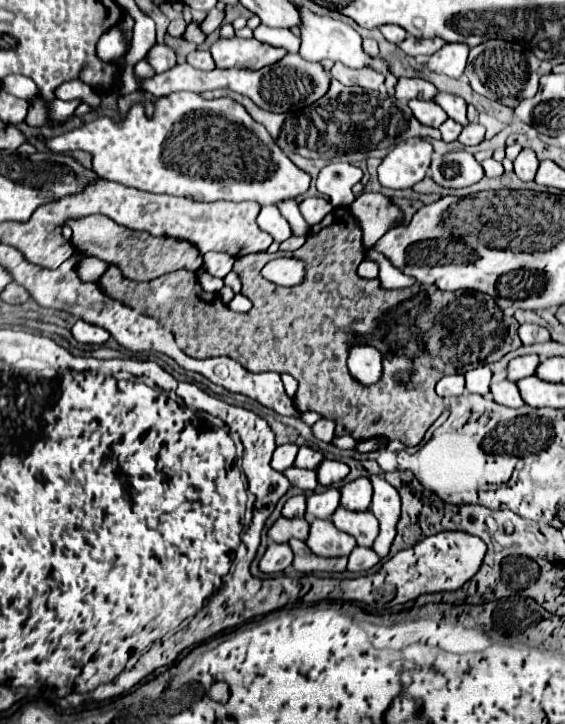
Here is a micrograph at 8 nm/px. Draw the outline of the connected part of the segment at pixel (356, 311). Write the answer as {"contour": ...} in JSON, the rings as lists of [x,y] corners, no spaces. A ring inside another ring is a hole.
{"contour":[[[338,207],[334,211],[330,211],[326,215],[326,219],[318,225],[314,225],[306,237],[306,243],[296,249],[294,253],[288,253],[290,257],[300,257],[304,263],[306,263],[306,277],[304,277],[304,283],[302,285],[296,285],[296,287],[280,287],[272,281],[266,281],[262,275],[260,275],[260,267],[264,267],[268,263],[268,253],[256,253],[256,255],[246,255],[246,257],[240,257],[236,259],[236,265],[234,265],[234,271],[240,275],[242,279],[242,295],[246,295],[248,299],[252,299],[254,307],[250,313],[234,313],[230,311],[226,305],[220,305],[220,295],[210,295],[206,293],[198,283],[196,283],[196,275],[190,273],[190,271],[176,271],[176,273],[170,273],[170,275],[164,275],[164,277],[158,277],[154,281],[148,281],[148,283],[138,283],[138,281],[130,281],[130,279],[124,279],[122,277],[122,271],[114,265],[108,267],[108,271],[100,277],[98,285],[102,287],[102,291],[116,299],[116,301],[122,301],[124,305],[136,309],[138,313],[144,313],[144,315],[150,315],[154,319],[158,319],[164,327],[172,329],[174,337],[176,337],[176,343],[178,347],[188,355],[188,357],[194,357],[194,359],[208,359],[208,357],[220,357],[220,355],[226,355],[230,359],[236,359],[244,369],[252,371],[252,373],[262,373],[262,371],[276,371],[276,373],[290,373],[296,377],[298,381],[298,391],[296,391],[296,397],[294,397],[294,403],[298,407],[298,411],[316,411],[320,413],[322,417],[330,419],[336,423],[336,437],[342,437],[342,435],[350,435],[354,437],[356,441],[364,441],[364,439],[372,439],[376,435],[386,435],[388,439],[398,439],[402,441],[406,447],[414,447],[422,441],[424,433],[428,431],[428,427],[442,415],[444,411],[444,399],[436,395],[434,391],[434,385],[444,377],[444,375],[452,375],[452,373],[466,373],[474,367],[482,367],[482,365],[488,365],[488,363],[494,363],[498,361],[500,357],[504,357],[506,353],[518,349],[522,345],[520,337],[518,337],[518,321],[516,319],[506,319],[504,321],[504,313],[502,309],[498,309],[496,301],[486,297],[486,293],[478,293],[478,291],[454,291],[454,293],[446,293],[446,291],[440,291],[436,285],[414,285],[414,287],[408,287],[408,289],[384,289],[380,285],[380,279],[364,279],[358,275],[358,265],[364,261],[366,257],[366,247],[362,243],[362,229],[360,229],[360,223],[356,221],[356,217],[350,213],[348,207]],[[348,341],[356,341],[356,343],[366,343],[366,345],[372,345],[372,347],[378,347],[378,351],[382,353],[382,377],[378,381],[378,385],[358,385],[358,381],[354,381],[350,377],[350,371],[348,371],[348,365],[346,365],[346,355],[348,355]],[[406,369],[412,369],[412,379],[402,385],[396,381],[396,371],[406,371]]]}

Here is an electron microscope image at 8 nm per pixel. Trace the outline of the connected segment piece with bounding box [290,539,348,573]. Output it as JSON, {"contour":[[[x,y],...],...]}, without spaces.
{"contour":[[[290,541],[292,553],[294,553],[294,569],[300,573],[342,573],[346,571],[346,557],[320,557],[314,555],[310,549],[306,549],[304,541]]]}

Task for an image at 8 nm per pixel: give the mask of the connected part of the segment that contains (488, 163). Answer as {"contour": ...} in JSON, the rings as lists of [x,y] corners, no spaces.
{"contour":[[[493,158],[486,159],[486,161],[482,163],[482,167],[484,167],[486,177],[500,177],[500,175],[504,173],[502,163],[498,163],[498,161]]]}

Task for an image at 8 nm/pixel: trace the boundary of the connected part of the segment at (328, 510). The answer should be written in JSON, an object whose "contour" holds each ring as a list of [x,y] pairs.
{"contour":[[[330,487],[324,493],[312,493],[306,501],[306,515],[316,519],[330,519],[340,505],[340,491]]]}

